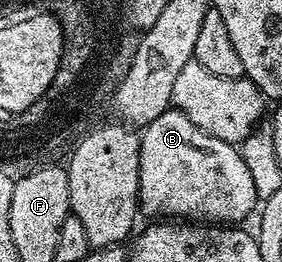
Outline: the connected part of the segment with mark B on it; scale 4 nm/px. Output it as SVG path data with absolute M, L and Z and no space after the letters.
M177 108L156 116L140 134L138 204L141 213L146 215L154 210L155 217L169 217L170 194L190 194L186 198L187 219L226 226L243 223L240 221L257 209L259 201L241 149L225 137L192 124L183 110Z

